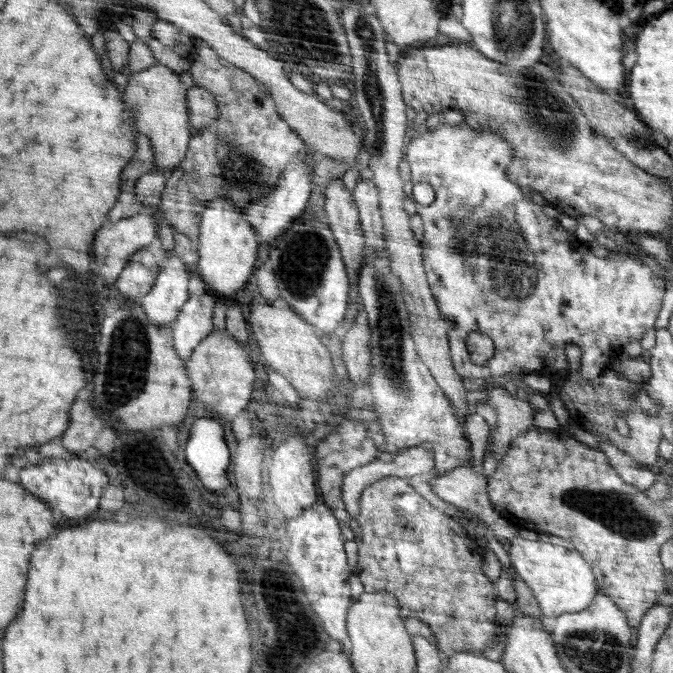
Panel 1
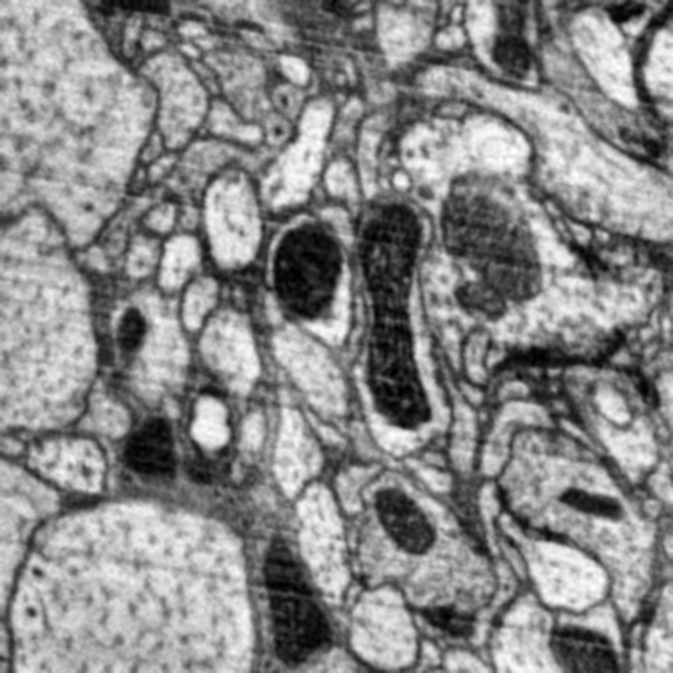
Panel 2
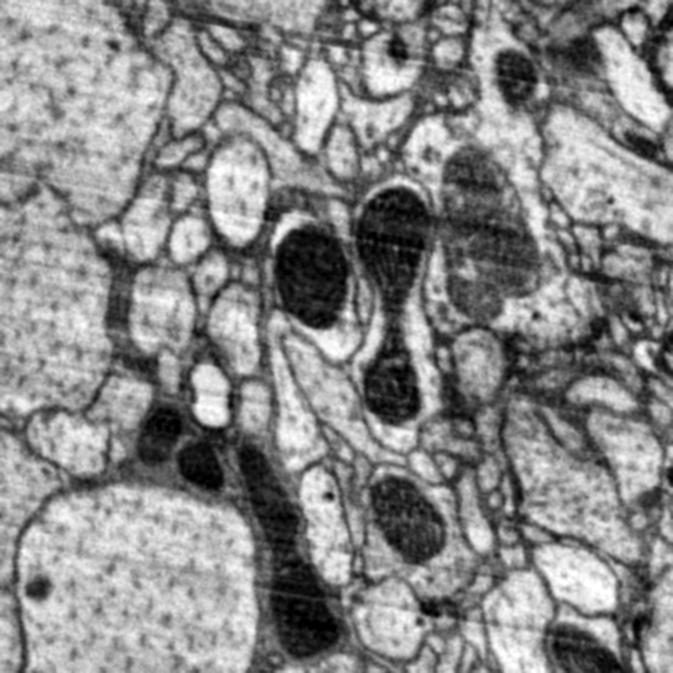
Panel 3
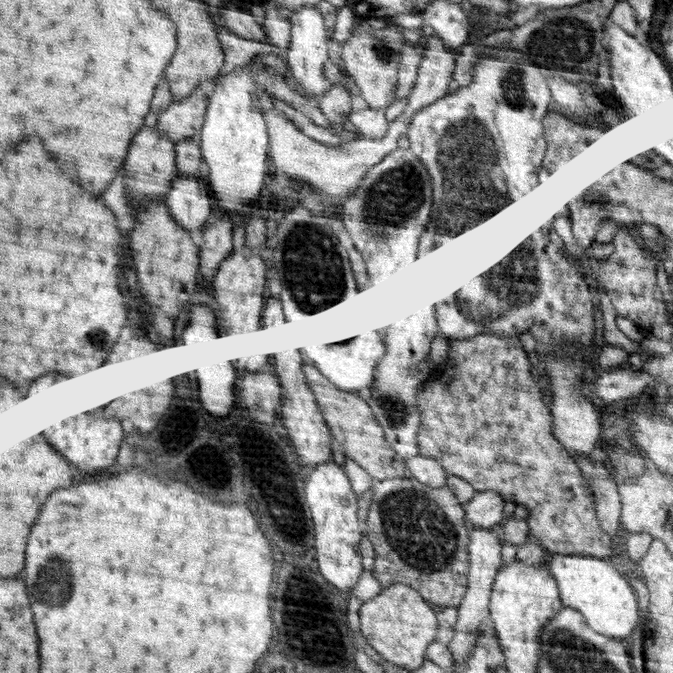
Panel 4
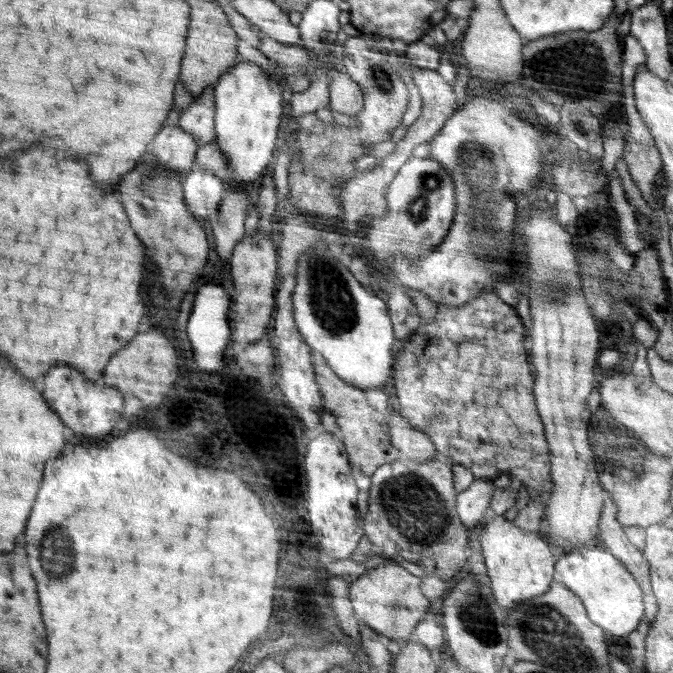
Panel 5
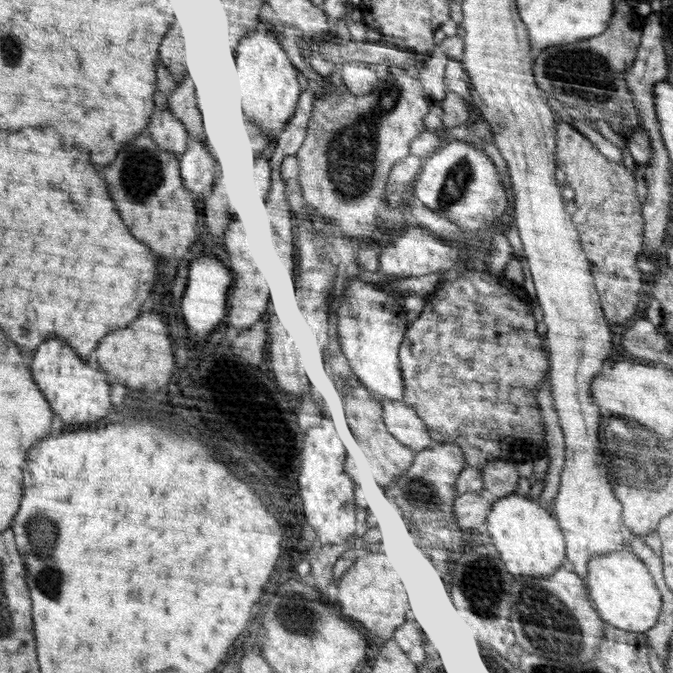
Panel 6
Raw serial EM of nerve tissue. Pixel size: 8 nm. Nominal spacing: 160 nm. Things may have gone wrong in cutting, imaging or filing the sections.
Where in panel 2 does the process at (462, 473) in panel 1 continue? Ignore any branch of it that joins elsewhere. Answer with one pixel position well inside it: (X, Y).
(437, 480)

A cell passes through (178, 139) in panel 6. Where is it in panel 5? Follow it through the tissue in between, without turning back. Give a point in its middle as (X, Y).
(176, 151)

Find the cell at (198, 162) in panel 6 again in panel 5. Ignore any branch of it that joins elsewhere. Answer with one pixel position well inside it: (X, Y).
(204, 191)

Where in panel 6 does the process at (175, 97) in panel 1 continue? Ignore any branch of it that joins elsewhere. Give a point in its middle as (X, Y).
(237, 11)

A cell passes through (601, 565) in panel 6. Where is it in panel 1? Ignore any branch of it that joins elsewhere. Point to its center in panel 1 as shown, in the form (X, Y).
(563, 581)

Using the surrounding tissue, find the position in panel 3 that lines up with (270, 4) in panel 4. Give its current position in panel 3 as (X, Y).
(277, 20)

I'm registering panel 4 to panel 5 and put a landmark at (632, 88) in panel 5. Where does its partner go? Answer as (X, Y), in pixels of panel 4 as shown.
(624, 71)

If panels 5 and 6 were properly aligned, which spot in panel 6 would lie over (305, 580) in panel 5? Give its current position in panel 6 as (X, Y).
(293, 585)

